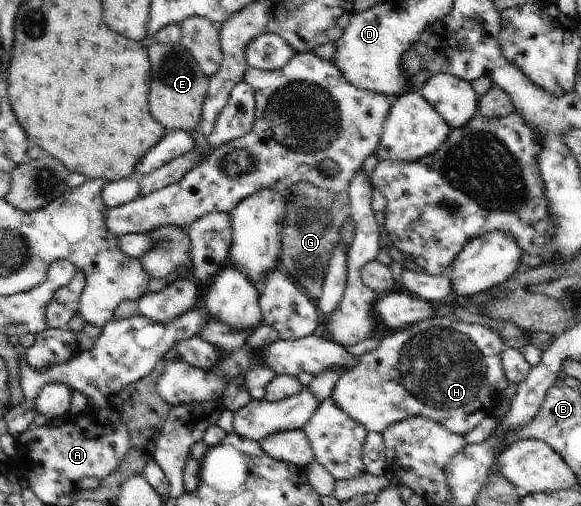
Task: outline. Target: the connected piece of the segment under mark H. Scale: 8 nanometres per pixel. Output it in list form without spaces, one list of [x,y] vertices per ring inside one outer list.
[[[434,316],[407,329],[391,332],[377,349],[360,356],[359,363],[337,380],[331,399],[369,431],[383,433],[392,423],[420,415],[464,436],[488,415],[493,416],[494,402],[510,384],[501,361],[506,347],[493,328],[493,325],[488,328],[464,323],[452,316]]]

